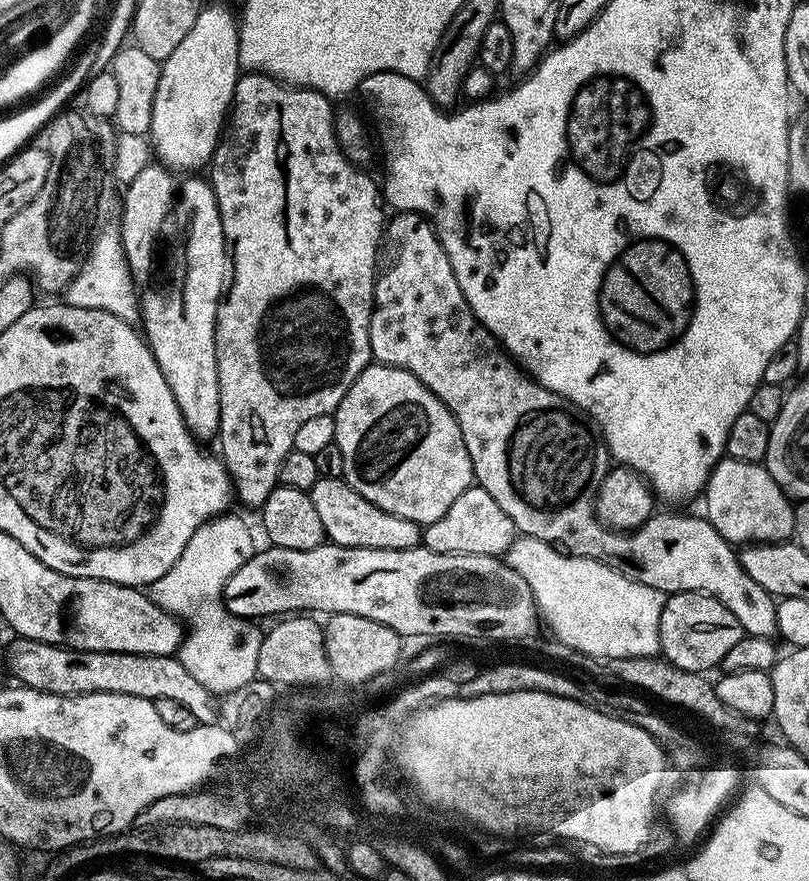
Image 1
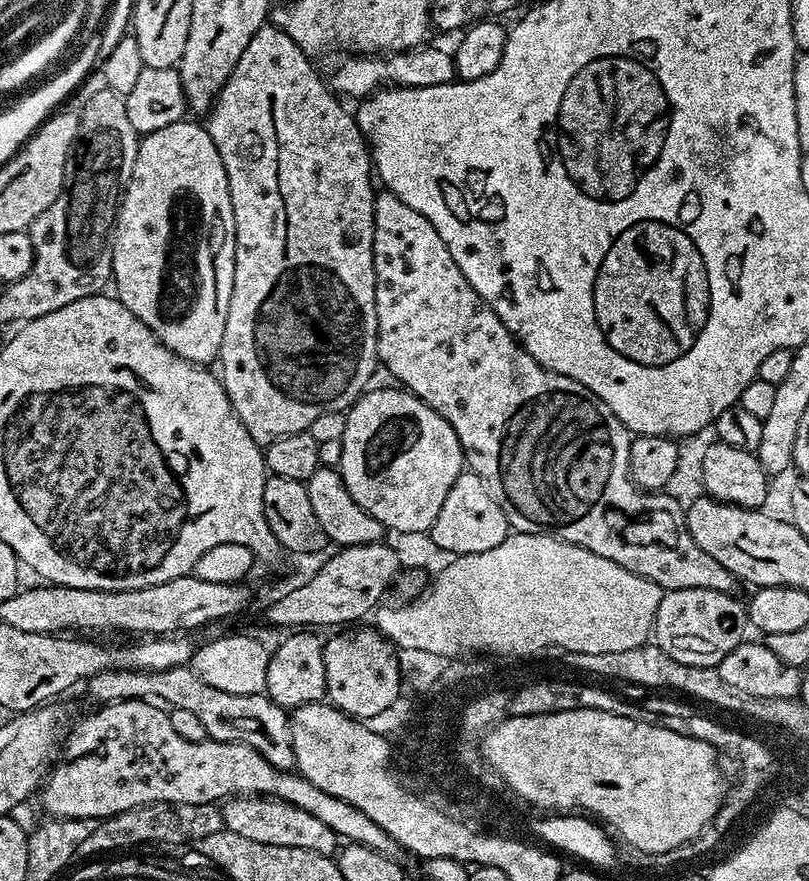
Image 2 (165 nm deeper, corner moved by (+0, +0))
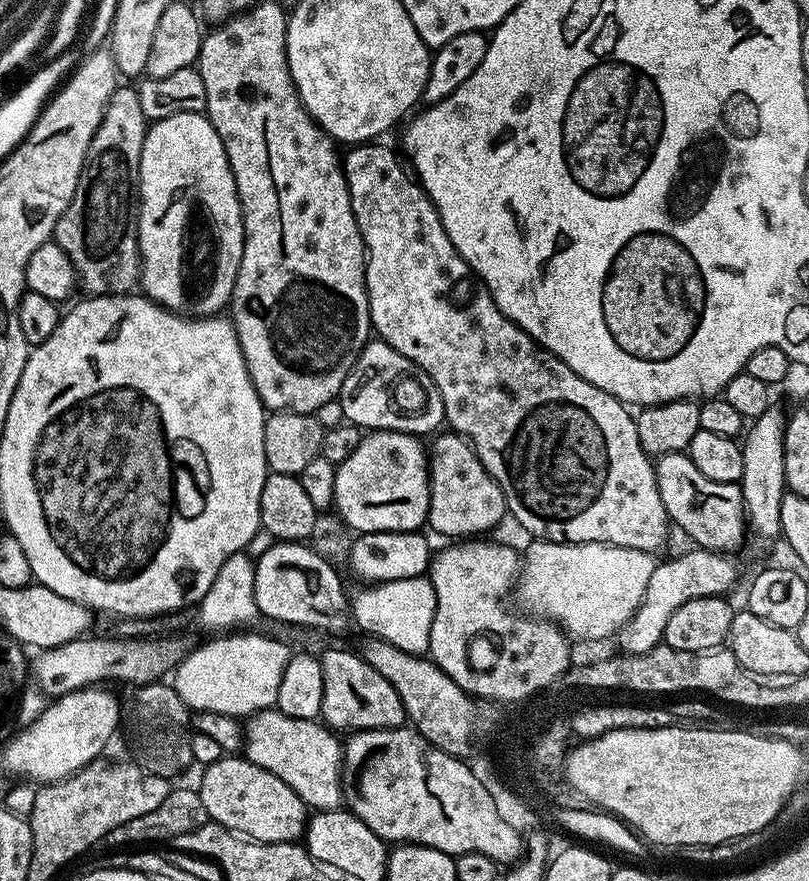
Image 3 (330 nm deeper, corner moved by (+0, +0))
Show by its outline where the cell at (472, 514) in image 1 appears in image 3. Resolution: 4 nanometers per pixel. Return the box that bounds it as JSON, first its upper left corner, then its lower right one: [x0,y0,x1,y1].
[426,430,506,538]

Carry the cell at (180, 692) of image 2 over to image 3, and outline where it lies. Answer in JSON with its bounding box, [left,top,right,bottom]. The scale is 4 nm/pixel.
[242,706,345,812]

